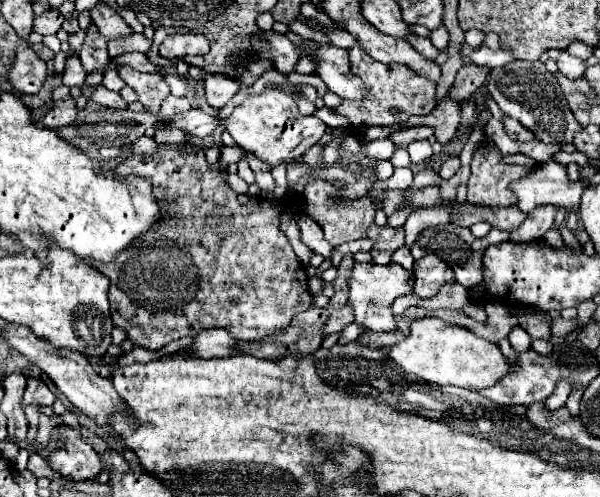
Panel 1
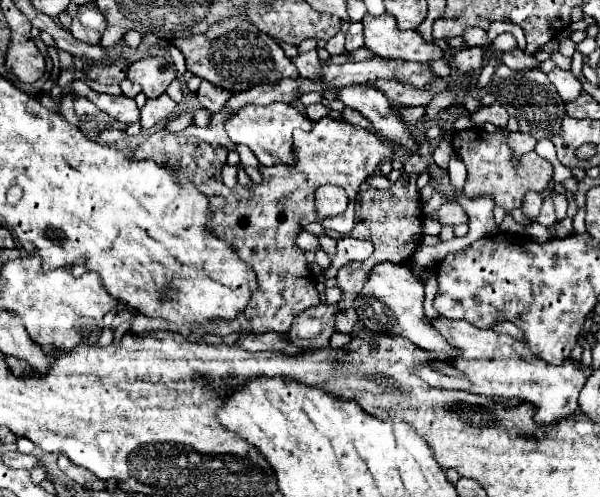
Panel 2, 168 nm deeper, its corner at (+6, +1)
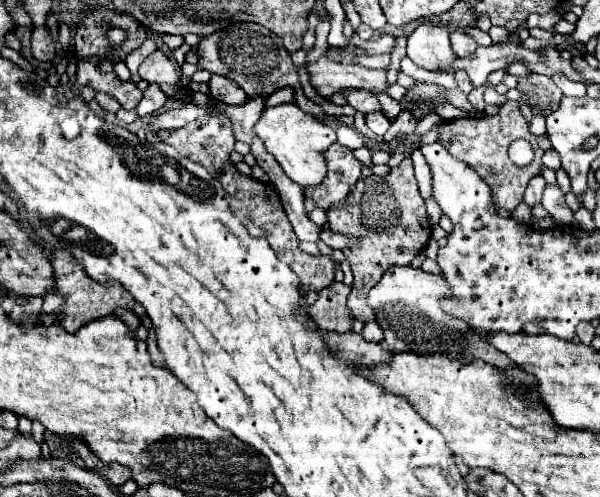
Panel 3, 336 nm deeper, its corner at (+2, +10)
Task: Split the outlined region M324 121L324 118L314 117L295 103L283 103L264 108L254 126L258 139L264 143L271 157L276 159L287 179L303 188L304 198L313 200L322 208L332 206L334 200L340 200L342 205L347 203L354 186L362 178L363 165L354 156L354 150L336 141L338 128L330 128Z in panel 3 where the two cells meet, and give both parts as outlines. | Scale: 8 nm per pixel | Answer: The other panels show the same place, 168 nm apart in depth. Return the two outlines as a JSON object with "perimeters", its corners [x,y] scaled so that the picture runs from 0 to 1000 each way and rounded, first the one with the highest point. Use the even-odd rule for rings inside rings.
{"perimeters":[[[[472,207],[440,217],[423,254],[430,280],[440,288],[452,316],[460,320],[462,330],[477,348],[478,360],[493,366],[505,380],[535,370],[545,350],[538,306],[560,286],[563,258],[560,254],[550,258],[540,243],[540,237],[523,235],[492,207]]],[[[557,286],[538,306],[545,350],[537,368],[505,380],[507,398],[522,402],[530,414],[553,414],[557,402],[575,412],[602,354],[603,328],[590,314],[590,302]]]]}

